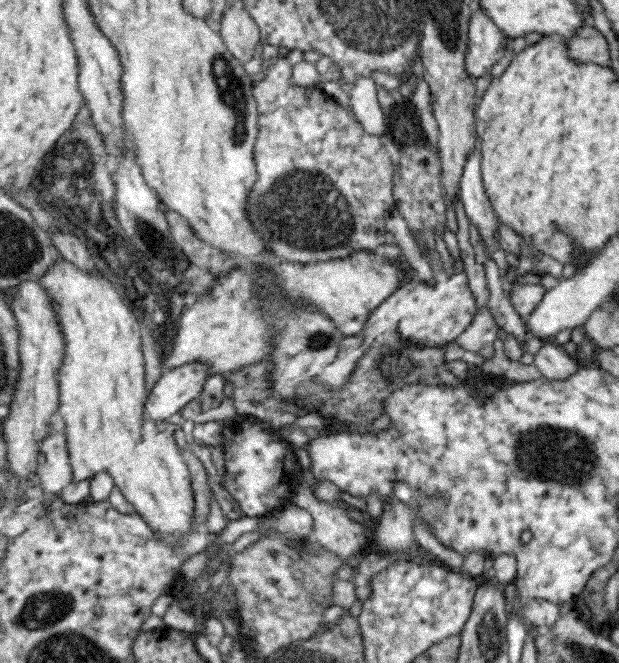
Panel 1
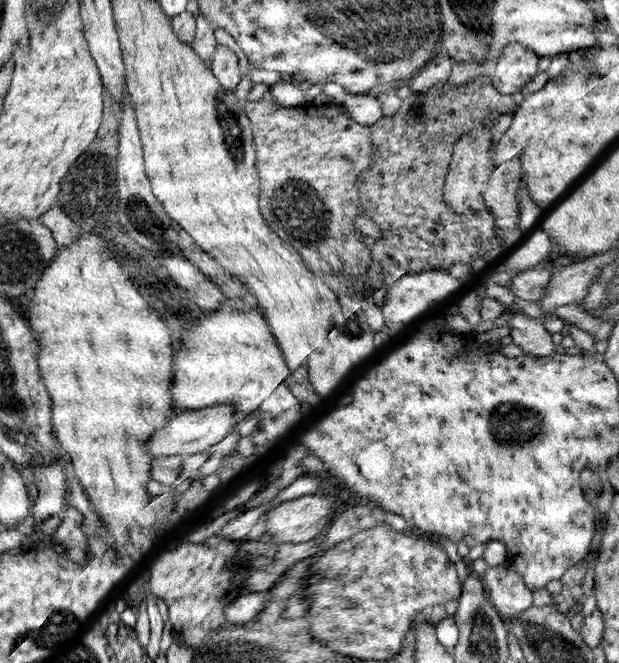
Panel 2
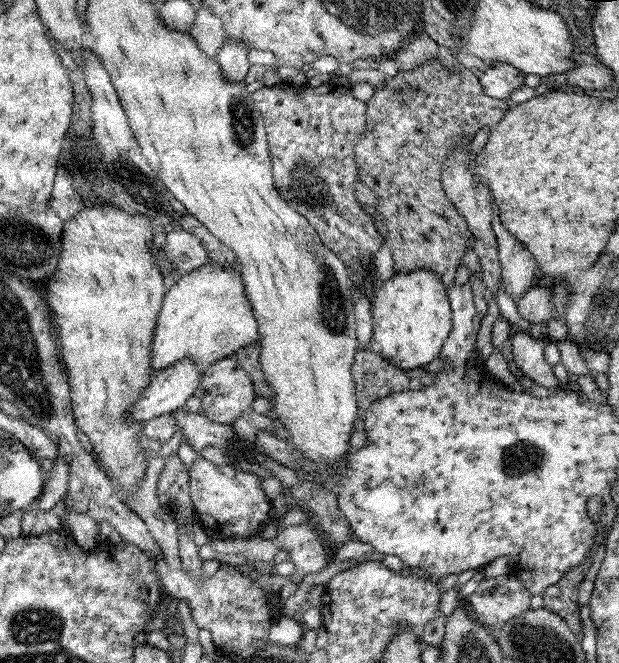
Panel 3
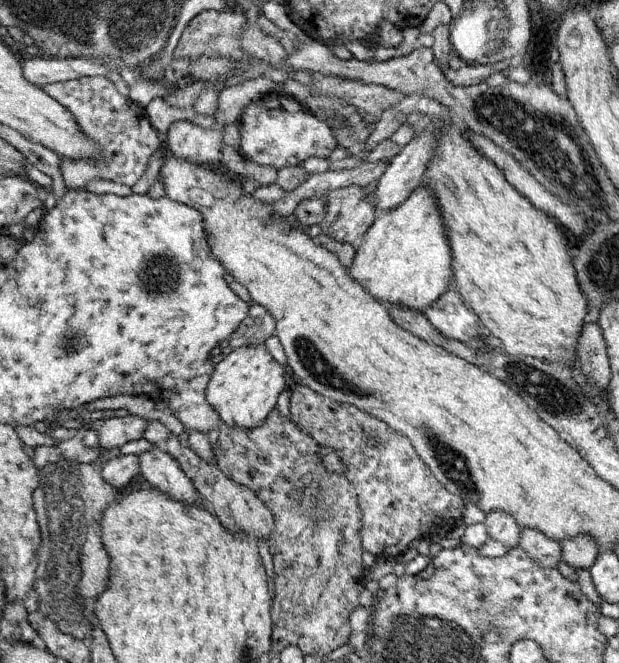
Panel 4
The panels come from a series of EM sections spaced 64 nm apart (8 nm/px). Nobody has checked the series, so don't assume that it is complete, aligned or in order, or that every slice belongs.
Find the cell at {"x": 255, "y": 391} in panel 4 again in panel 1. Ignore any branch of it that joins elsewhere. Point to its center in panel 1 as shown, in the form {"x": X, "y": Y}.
{"x": 438, "y": 308}

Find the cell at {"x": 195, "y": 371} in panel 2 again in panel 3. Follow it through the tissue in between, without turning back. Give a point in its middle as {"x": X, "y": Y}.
{"x": 206, "y": 314}

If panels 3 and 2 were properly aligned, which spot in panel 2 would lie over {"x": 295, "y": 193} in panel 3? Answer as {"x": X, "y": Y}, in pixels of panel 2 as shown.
{"x": 287, "y": 220}

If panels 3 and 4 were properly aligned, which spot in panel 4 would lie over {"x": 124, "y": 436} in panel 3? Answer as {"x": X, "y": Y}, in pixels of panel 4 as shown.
{"x": 410, "y": 134}

